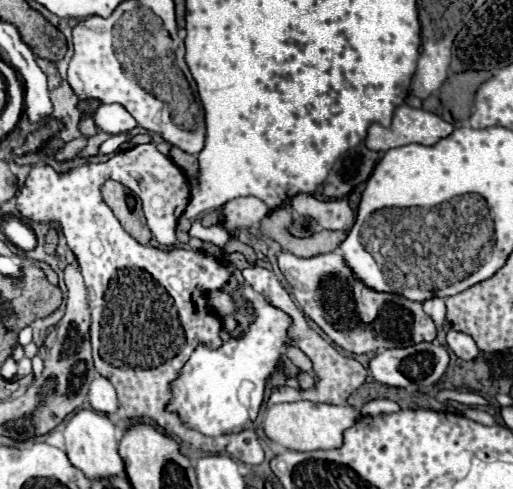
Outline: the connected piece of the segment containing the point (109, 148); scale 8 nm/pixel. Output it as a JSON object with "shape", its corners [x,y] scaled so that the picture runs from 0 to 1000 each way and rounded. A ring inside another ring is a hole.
{"shape":[[[222,274],[222,278],[211,278],[211,286],[203,286],[199,294],[195,294],[195,315],[222,315],[226,307],[230,307],[230,299],[238,294],[238,290],[246,290],[253,278],[250,274]]]}

